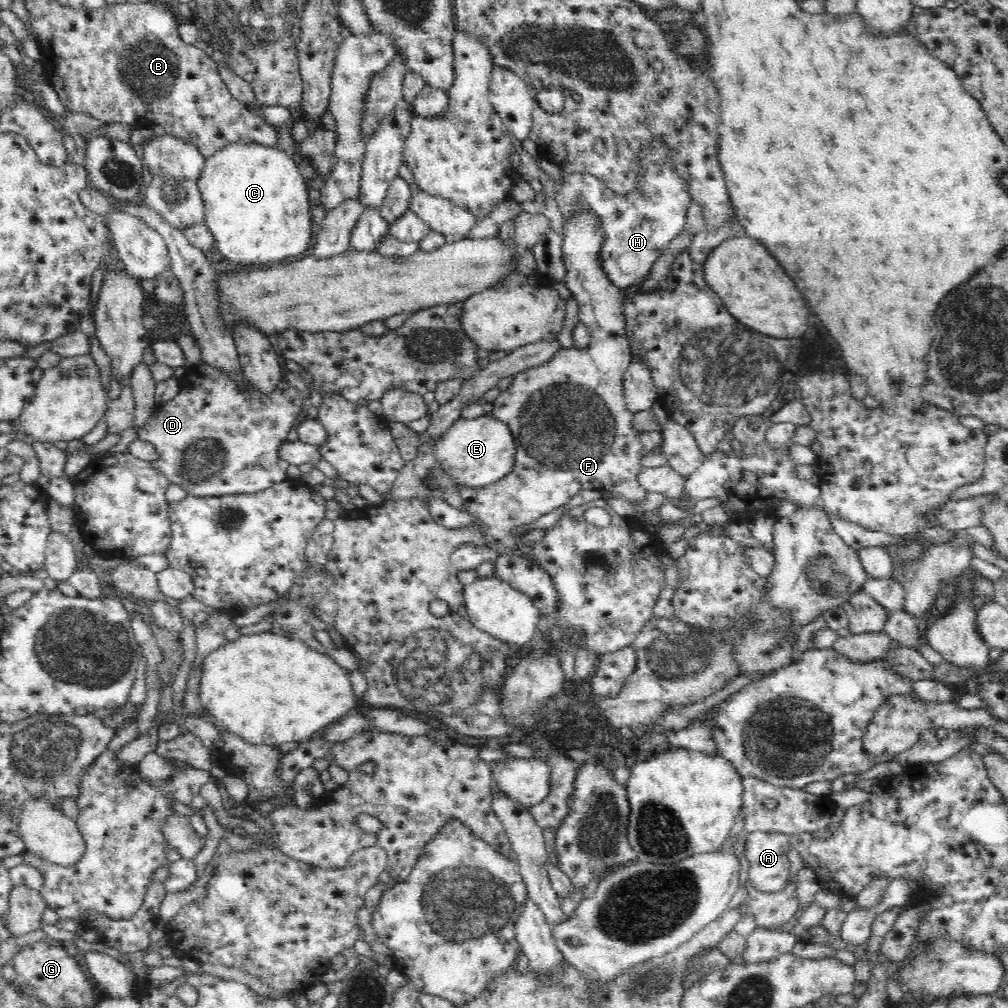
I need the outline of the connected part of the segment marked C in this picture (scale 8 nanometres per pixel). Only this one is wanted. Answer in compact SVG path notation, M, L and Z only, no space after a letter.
M230 143L206 159L197 187L203 200L203 220L213 235L218 252L224 256L224 266L230 260L242 264L266 264L284 260L286 256L296 258L310 246L312 216L307 182L299 170L294 160L277 146L258 143Z

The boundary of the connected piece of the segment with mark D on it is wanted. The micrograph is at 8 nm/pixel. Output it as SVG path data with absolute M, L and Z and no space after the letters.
M195 363L192 368L188 368L185 372L185 376L180 381L180 392L171 398L168 402L159 404L154 412L150 415L150 418L141 429L138 429L138 438L154 444L160 458L156 461L150 461L152 465L162 470L162 473L170 479L170 482L178 483L188 491L190 495L225 495L225 494L254 494L261 490L270 488L274 483L285 481L288 476L286 471L282 470L279 464L279 456L277 448L280 443L283 443L288 436L288 432L292 430L292 426L296 424L296 418L301 411L302 400L305 399L306 394L300 385L288 375L278 384L278 388L272 392L272 394L260 394L250 388L250 394L243 394L238 392L235 382L228 379L228 375L224 375L221 371L210 366L209 364Z

